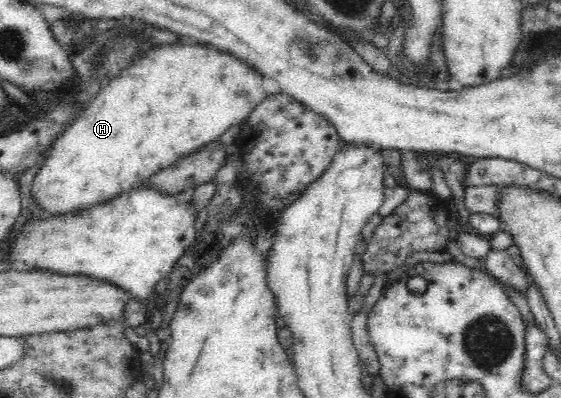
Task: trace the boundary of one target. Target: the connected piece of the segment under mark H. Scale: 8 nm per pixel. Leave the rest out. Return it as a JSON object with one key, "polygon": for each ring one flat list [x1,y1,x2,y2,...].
{"polygon":[[193,41,193,44,185,44,185,46,162,46,155,47,147,52,141,52,141,55,135,58,126,69,121,69,121,72,114,79,111,79,107,86,100,88,95,100,89,103,89,106,81,111,75,120,60,134,59,138,53,142,53,146,46,154,45,164,39,168,37,176,31,182,31,190,29,191,31,191,31,197,33,197,35,205,41,209,42,216,60,217,61,215,84,211,97,203,115,198,133,187,145,184,149,177,156,175,166,166,172,165,178,158,199,150,201,146,205,146,213,140,218,140,219,136,230,126,235,126,243,119,247,119,256,105,269,96,261,87,262,77,255,68,239,61,230,53,217,50,206,44,195,44,195,41]]}

